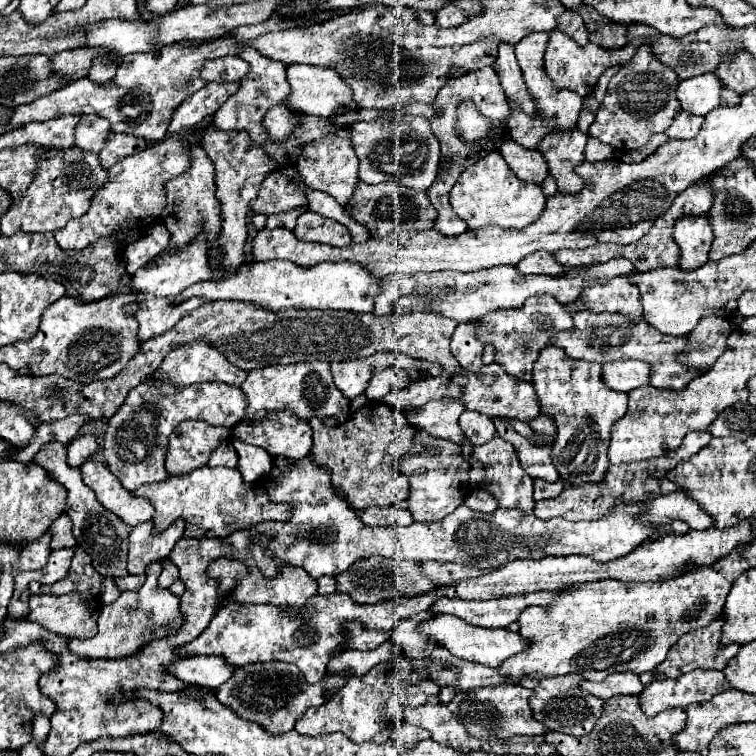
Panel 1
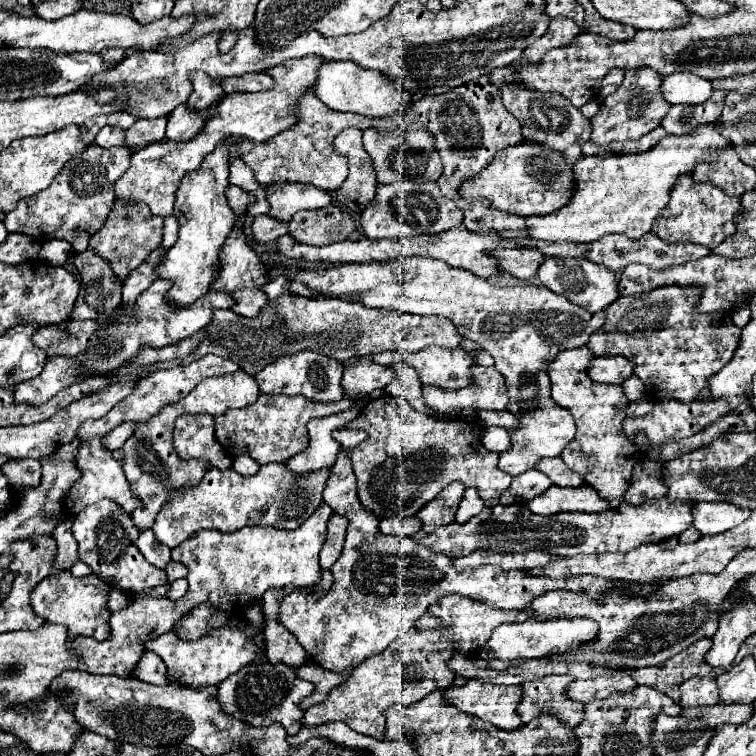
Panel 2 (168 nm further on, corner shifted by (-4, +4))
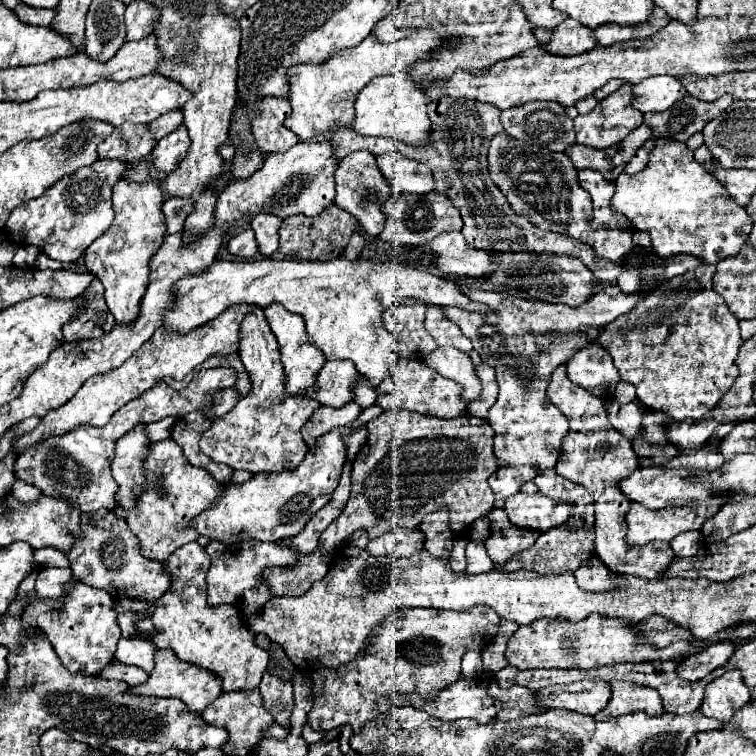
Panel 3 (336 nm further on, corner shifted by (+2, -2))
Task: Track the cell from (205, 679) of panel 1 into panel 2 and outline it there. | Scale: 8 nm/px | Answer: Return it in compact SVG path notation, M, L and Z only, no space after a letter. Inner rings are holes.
M146 652L142 656L142 660L134 668L132 676L138 678L138 680L142 680L142 682L156 684L156 686L170 684L170 676L168 676L168 668L166 668L164 660L158 654L154 654L154 652Z

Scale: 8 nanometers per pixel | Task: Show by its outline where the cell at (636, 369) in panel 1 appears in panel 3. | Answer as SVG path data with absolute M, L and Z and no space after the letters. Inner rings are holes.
M596 342L580 348L566 362L566 374L574 384L580 384L584 390L602 400L612 398L620 382L620 374L612 362L612 356Z

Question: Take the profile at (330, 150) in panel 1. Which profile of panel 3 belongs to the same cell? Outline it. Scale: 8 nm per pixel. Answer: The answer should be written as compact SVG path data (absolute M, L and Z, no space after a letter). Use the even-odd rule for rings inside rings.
M360 150L360 152L352 152L352 154L348 154L348 158L340 160L338 170L336 170L336 200L334 202L358 218L366 236L374 238L384 230L382 204L386 202L386 198L396 196L396 194L400 194L400 190L390 186L384 180L384 176L380 174L380 170L376 166L376 156L372 152Z

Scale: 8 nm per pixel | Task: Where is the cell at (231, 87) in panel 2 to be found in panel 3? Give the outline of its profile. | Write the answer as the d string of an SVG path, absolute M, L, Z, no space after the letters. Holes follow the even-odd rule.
M264 98L262 102L250 104L250 108L254 108L252 132L262 152L286 152L288 148L300 142L300 138L292 130L286 130L284 126L284 120L292 112L288 100Z

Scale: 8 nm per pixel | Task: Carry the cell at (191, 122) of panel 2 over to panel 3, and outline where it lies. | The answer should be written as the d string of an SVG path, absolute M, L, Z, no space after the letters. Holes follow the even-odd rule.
M180 126L180 130L174 130L172 134L156 142L152 150L152 164L160 172L170 174L170 170L176 170L178 164L184 160L188 146L190 146L190 138L188 134L182 134L182 126Z

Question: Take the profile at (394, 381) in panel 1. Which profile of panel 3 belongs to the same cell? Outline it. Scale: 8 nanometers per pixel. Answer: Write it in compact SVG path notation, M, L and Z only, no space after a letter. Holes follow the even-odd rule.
M326 362L316 374L316 382L308 388L308 398L324 406L344 406L352 400L352 386L358 382L358 372L352 362Z

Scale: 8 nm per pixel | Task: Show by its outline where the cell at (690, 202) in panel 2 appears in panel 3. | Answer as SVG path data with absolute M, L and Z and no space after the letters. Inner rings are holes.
M668 138L656 140L642 172L634 176L620 174L612 196L612 208L626 216L634 230L648 232L652 250L662 258L692 254L704 264L718 264L724 258L736 256L752 230L748 212L694 160L694 152L686 142Z

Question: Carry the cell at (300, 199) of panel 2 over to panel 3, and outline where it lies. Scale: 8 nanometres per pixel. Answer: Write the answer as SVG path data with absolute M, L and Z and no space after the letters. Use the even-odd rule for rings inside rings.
M258 214L250 226L256 234L256 244L262 256L272 256L278 250L278 228L282 218L270 214Z

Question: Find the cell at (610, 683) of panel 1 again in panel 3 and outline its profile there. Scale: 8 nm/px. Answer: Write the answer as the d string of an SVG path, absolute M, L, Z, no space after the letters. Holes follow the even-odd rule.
M582 680L562 686L548 686L536 690L536 706L540 708L566 708L580 714L594 716L604 710L608 698L612 696L610 688L602 680Z

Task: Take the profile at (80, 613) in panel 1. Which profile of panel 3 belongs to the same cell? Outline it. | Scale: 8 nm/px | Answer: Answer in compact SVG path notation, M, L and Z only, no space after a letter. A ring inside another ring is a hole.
M42 568L36 578L36 594L54 600L66 596L62 610L42 614L38 618L38 626L72 674L80 672L94 676L114 660L120 626L116 622L116 610L112 610L112 596L106 590L86 586L84 582L72 582L70 568Z

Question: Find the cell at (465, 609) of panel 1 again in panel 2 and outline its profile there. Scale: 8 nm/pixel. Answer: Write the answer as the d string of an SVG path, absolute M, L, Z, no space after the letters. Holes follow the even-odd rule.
M458 594L442 596L440 602L430 606L430 614L442 618L446 630L428 630L428 632L410 630L408 634L400 636L384 652L358 664L354 672L338 688L334 688L324 702L310 706L302 716L302 724L318 726L338 720L338 722L346 722L352 730L360 734L382 740L386 730L384 712L392 704L406 704L406 706L416 704L432 690L448 688L456 678L456 674L448 672L446 668L446 660L450 660L454 650L460 650L464 654L478 650L480 646L486 644L494 628L498 628L504 622L514 622L518 612L520 610L490 608L486 602L472 600L468 596L458 596Z

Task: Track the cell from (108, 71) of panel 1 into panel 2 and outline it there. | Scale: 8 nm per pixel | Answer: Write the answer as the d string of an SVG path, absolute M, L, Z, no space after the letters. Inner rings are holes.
M104 48L102 52L100 52L100 56L104 58L104 62L108 62L108 64L118 64L122 58L124 58L124 50L122 48Z

